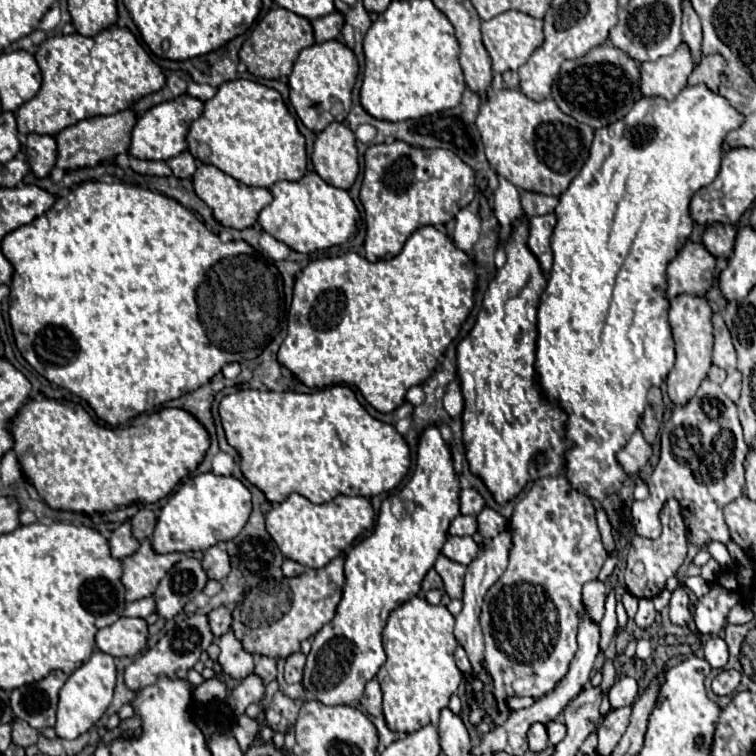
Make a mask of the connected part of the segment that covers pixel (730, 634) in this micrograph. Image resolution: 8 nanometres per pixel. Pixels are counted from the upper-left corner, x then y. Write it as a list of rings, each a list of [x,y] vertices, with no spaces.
[[[728,624],[724,628],[724,640],[728,644],[730,654],[734,654],[734,656],[740,654],[740,644],[742,644],[746,632],[748,632],[748,626],[732,626],[732,624]]]

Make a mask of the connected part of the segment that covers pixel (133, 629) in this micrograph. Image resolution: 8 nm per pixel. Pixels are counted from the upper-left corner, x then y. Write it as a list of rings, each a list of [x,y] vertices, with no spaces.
[[[118,618],[112,626],[102,628],[96,634],[98,650],[120,658],[120,656],[136,656],[148,638],[148,624],[142,618]]]

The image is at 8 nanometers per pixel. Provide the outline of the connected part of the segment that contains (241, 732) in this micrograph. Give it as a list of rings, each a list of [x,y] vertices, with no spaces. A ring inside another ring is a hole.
[[[246,714],[240,716],[240,718],[234,722],[232,734],[234,734],[234,738],[238,740],[242,752],[246,752],[248,748],[252,748],[252,742],[254,742],[254,738],[258,736],[258,730],[260,730],[258,722],[256,722],[254,718],[246,716]]]

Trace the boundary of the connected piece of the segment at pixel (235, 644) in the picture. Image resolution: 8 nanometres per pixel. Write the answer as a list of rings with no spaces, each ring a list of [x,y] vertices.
[[[226,632],[220,640],[216,640],[216,644],[220,646],[220,666],[222,672],[232,676],[232,678],[246,678],[248,674],[252,674],[254,670],[254,662],[252,662],[252,654],[244,650],[242,642],[234,636],[234,632]]]

